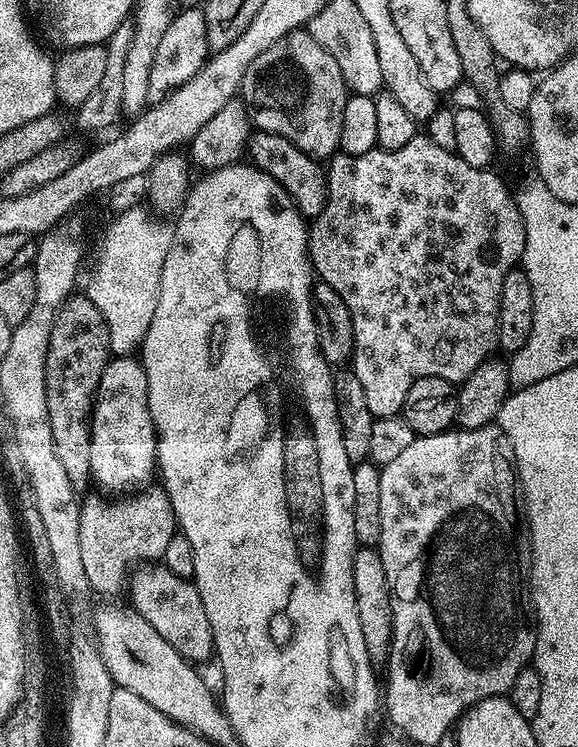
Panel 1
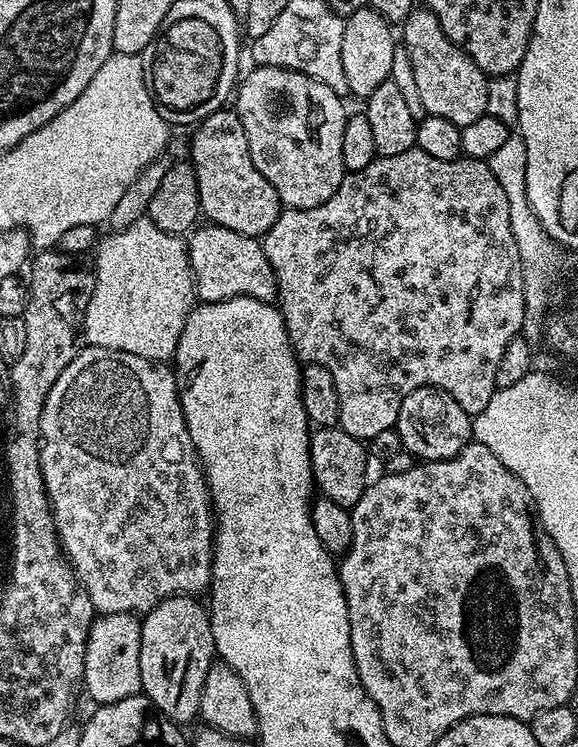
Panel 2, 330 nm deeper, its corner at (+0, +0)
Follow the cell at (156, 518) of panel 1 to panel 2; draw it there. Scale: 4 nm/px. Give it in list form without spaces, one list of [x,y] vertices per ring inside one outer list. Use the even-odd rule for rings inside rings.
[[[131,612],[100,614],[93,619],[86,642],[82,681],[83,691],[88,691],[93,705],[122,702],[122,698],[130,698],[141,691],[140,626],[141,621]]]

